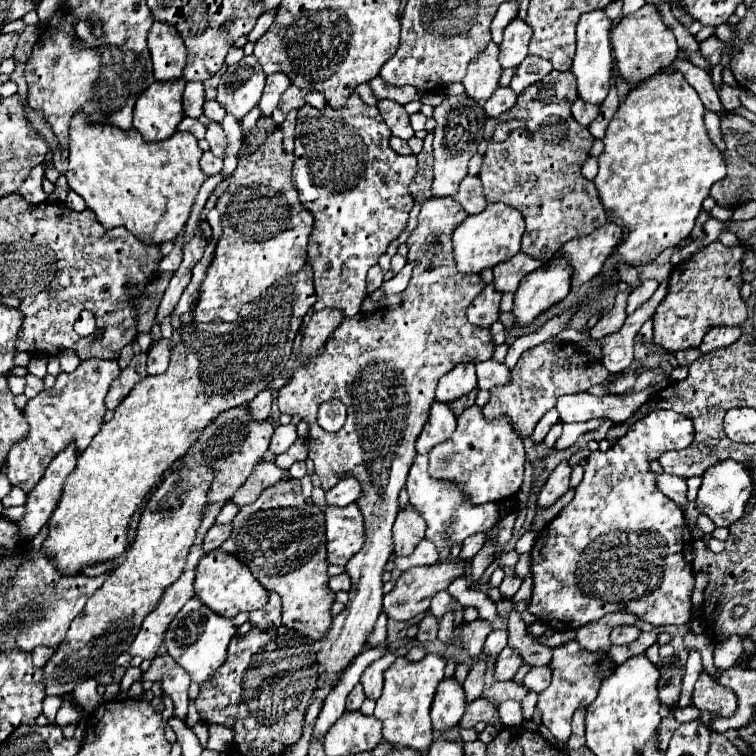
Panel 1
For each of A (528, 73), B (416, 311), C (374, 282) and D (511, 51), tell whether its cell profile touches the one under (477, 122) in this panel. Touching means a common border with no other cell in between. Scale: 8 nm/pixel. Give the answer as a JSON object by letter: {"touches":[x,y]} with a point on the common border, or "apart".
{"A":"apart","B":{"touches":[443,198]},"C":"apart","D":"apart"}

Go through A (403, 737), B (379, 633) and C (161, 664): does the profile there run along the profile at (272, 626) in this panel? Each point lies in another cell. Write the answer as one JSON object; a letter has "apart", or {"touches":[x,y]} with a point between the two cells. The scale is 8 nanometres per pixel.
{"A":"apart","B":"apart","C":"apart"}

